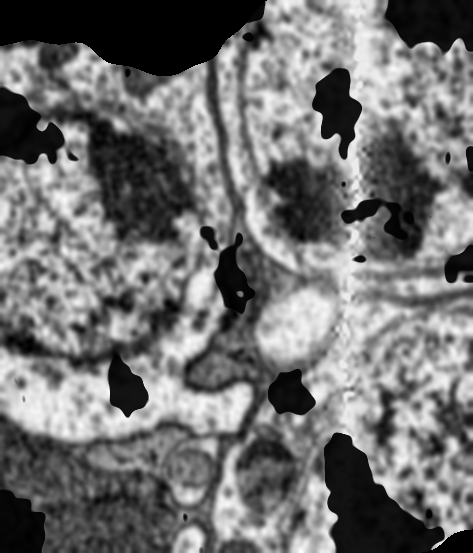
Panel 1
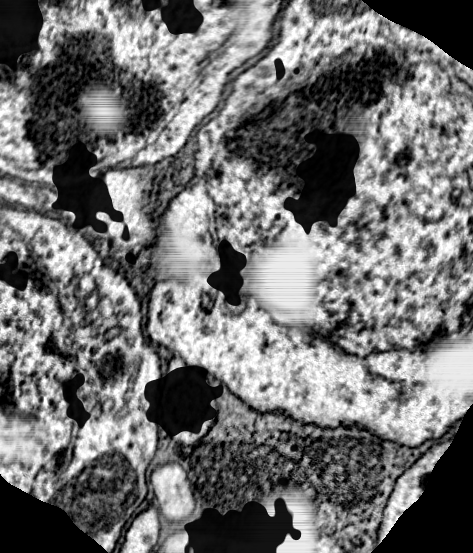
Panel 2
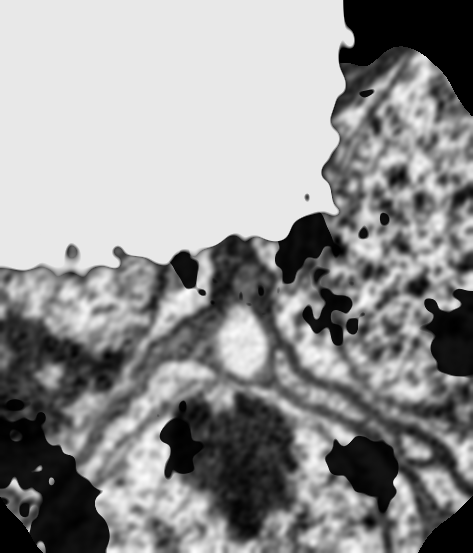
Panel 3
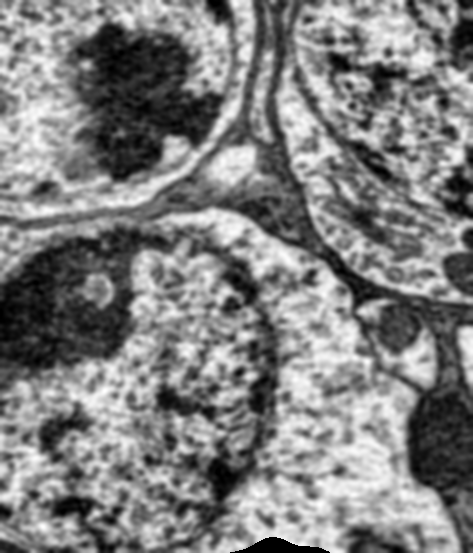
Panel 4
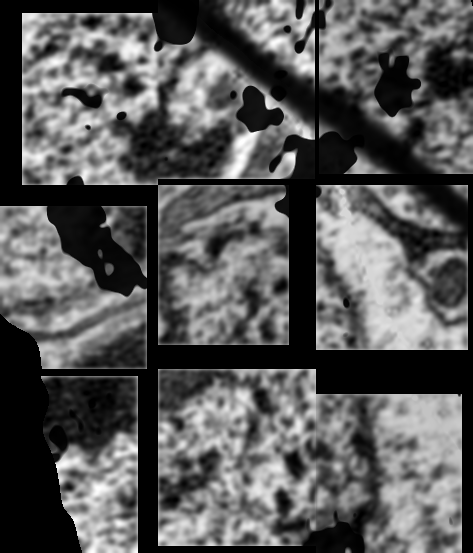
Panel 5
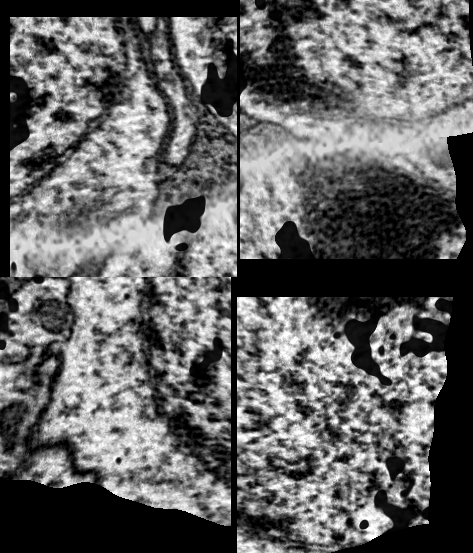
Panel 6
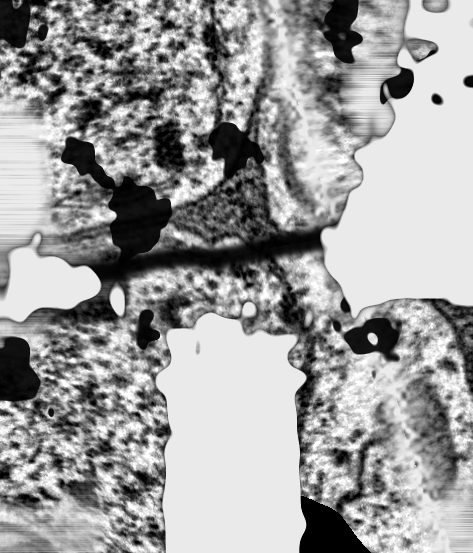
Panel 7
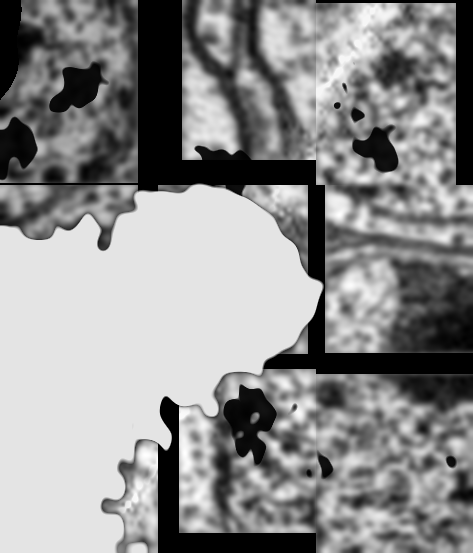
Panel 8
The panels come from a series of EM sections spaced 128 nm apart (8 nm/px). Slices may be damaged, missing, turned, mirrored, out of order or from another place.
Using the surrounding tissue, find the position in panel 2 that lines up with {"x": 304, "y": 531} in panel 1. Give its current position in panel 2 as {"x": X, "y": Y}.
{"x": 60, "y": 417}

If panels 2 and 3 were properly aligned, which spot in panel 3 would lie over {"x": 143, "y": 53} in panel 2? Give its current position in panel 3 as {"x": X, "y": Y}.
{"x": 176, "y": 497}

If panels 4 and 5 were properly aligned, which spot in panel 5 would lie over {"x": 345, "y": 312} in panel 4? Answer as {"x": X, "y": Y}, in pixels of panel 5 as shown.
{"x": 397, "y": 266}

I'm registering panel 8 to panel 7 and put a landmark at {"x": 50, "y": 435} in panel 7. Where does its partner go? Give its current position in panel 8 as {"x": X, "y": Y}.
{"x": 471, "y": 529}

